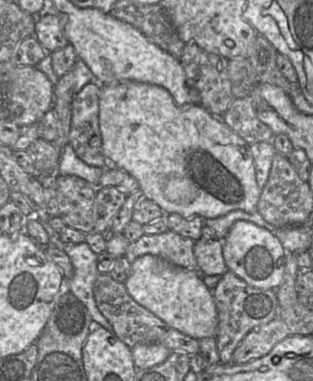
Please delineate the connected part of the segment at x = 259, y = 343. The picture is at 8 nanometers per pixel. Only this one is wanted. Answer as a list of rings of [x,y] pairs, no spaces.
[[[276,317],[251,330],[235,348],[231,361],[233,364],[245,364],[261,358],[289,335],[286,324]]]

